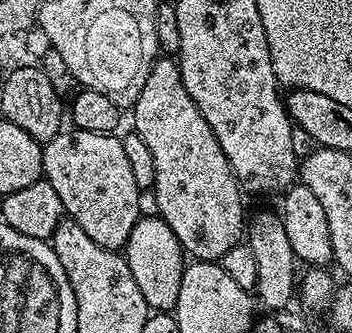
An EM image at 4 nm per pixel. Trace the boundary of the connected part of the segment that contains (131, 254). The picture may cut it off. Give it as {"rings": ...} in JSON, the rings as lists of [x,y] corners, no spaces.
{"rings":[[[159,217],[152,218],[138,219],[135,229],[131,229],[131,237],[125,243],[123,254],[131,269],[131,277],[135,277],[135,285],[139,285],[150,310],[169,313],[178,303],[179,285],[187,266],[187,255],[173,230]]]}

